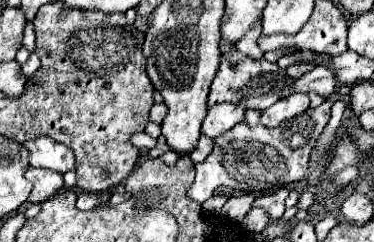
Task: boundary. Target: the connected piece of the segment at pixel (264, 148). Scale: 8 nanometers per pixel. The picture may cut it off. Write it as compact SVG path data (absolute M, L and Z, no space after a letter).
M327 99L323 105L309 108L291 121L281 123L279 127L263 127L261 111L247 109L245 119L241 123L237 123L235 127L231 127L231 131L213 139L215 147L213 147L211 155L203 163L195 165L197 177L195 177L195 183L191 185L191 189L187 191L187 195L197 203L207 201L213 195L213 191L219 187L229 187L229 189L243 191L243 193L265 195L265 193L277 191L281 187L287 187L289 183L303 179L303 175L307 171L309 155L311 155L319 135L323 133L325 125L329 123L331 105L333 105L333 101Z

